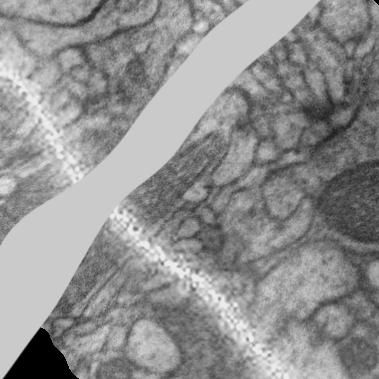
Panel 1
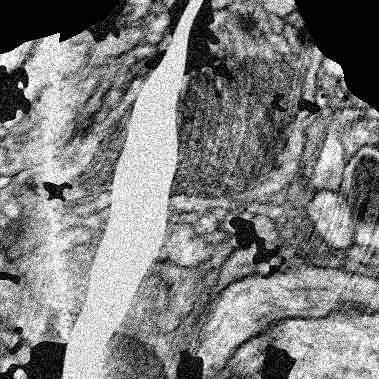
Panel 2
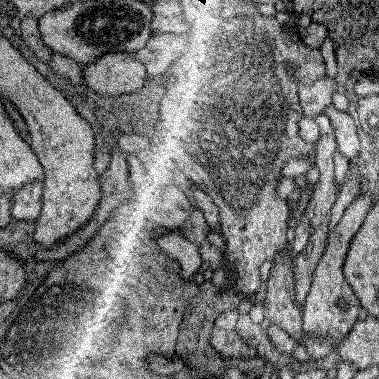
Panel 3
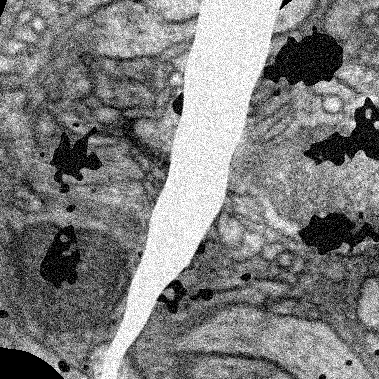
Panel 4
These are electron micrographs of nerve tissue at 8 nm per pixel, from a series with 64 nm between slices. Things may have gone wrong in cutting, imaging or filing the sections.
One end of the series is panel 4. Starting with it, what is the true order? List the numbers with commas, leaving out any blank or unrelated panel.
4, 3, 2, 1

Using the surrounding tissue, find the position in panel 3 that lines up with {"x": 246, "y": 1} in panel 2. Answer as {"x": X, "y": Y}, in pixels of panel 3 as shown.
{"x": 315, "y": 23}

